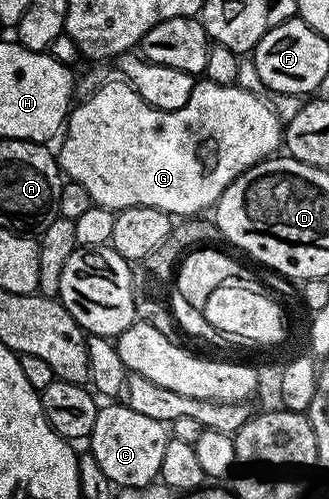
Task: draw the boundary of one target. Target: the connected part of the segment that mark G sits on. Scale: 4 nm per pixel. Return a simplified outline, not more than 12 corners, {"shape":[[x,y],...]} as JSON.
{"shape":[[243,86],[71,107],[58,167],[97,207],[213,209],[283,147]]}

